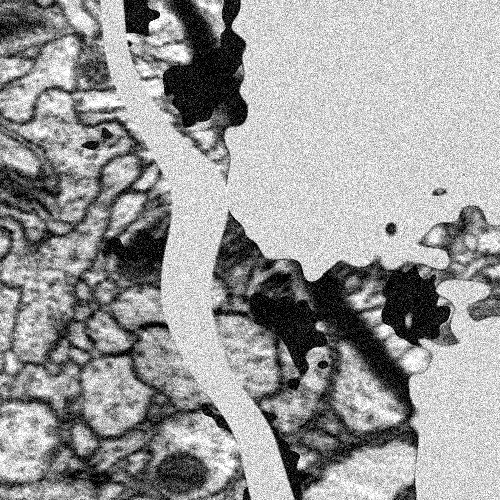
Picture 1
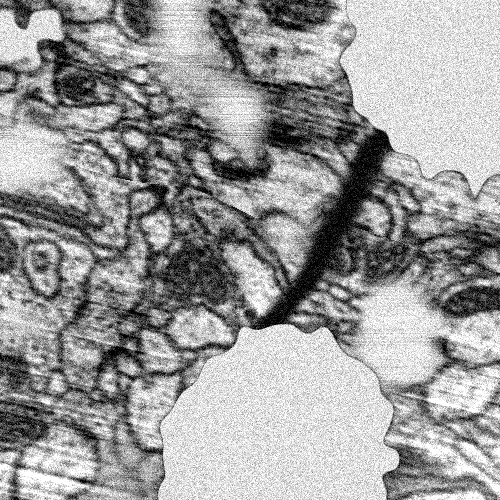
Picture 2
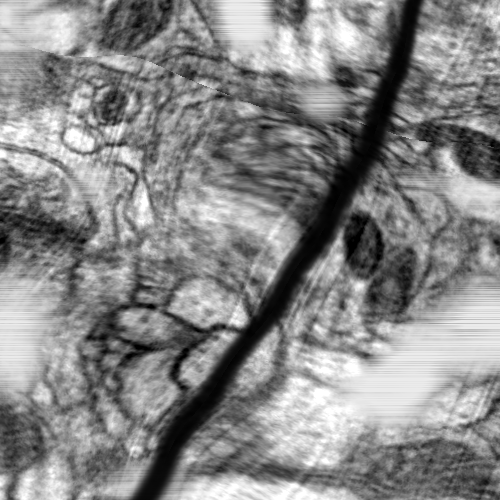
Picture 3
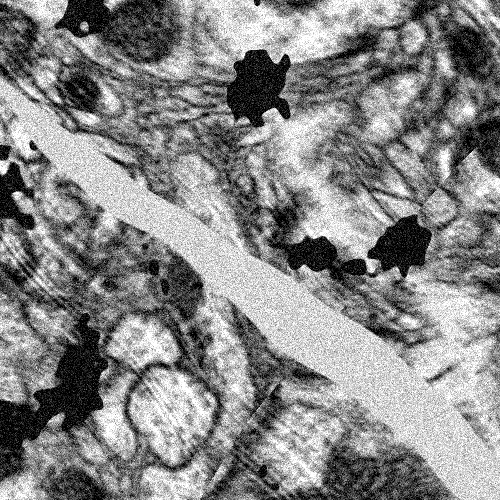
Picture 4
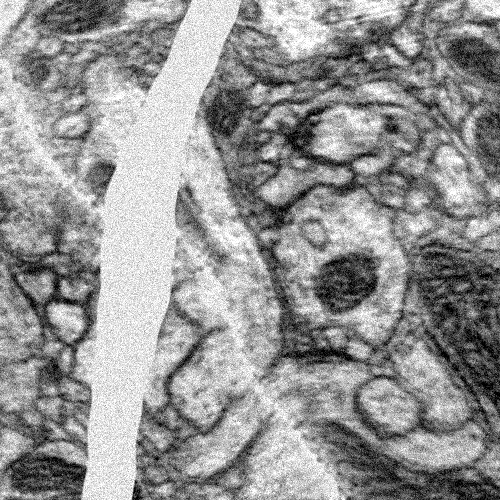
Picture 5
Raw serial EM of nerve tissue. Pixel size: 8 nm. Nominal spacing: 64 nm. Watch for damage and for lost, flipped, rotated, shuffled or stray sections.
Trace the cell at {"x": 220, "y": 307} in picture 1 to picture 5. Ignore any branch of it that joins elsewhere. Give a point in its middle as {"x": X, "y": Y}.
{"x": 205, "y": 297}

